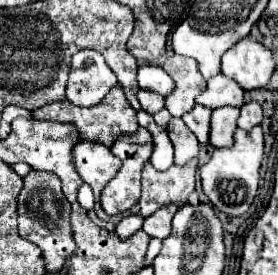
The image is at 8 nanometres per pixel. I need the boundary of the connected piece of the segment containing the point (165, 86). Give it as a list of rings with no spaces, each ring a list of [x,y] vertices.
[[[144,64],[138,68],[138,84],[142,90],[150,90],[160,96],[168,96],[174,92],[174,80],[160,66],[152,64]]]

